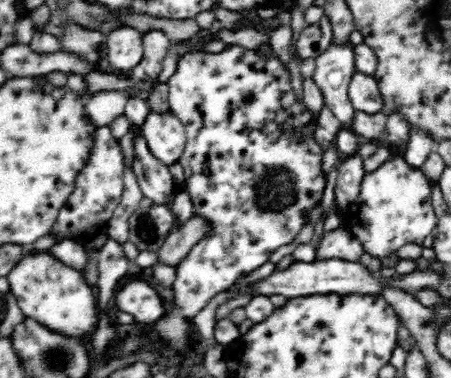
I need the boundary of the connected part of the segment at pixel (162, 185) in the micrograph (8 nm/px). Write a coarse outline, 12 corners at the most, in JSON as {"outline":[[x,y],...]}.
{"outline":[[140,126],[132,161],[140,190],[166,205],[177,186],[149,150]]}

